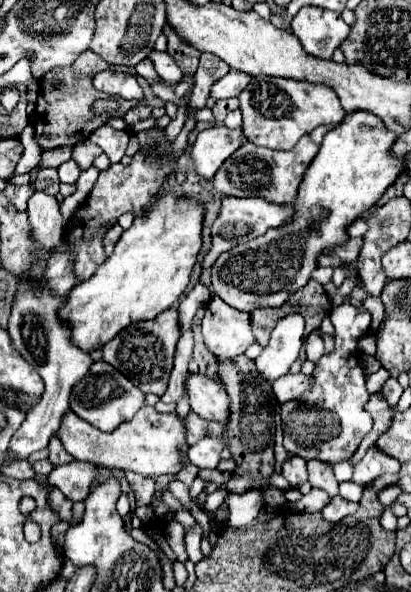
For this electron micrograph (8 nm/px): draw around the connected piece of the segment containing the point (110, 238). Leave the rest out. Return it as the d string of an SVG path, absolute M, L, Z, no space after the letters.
M115 224L115 226L111 226L111 228L107 230L107 234L105 234L105 238L103 238L103 244L105 244L105 252L107 252L107 256L113 252L113 246L115 246L115 242L119 240L121 232L123 232L123 228L121 228L119 224Z

